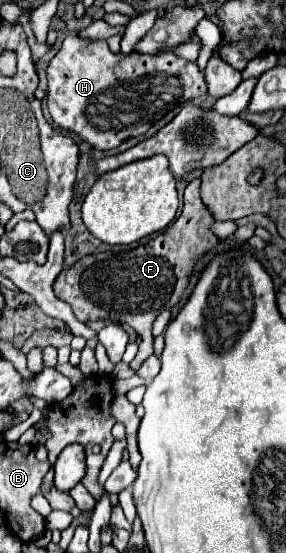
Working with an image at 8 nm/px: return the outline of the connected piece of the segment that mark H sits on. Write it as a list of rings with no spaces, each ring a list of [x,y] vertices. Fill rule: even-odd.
[[[71,35],[63,41],[59,53],[51,59],[47,67],[47,109],[51,113],[51,119],[57,127],[77,133],[83,141],[87,141],[91,147],[99,151],[115,149],[129,137],[143,135],[151,125],[155,125],[161,117],[175,109],[181,103],[199,99],[207,93],[207,85],[203,81],[203,73],[199,71],[197,63],[185,61],[177,57],[175,53],[157,53],[157,55],[145,55],[145,53],[111,53],[107,47],[107,41],[87,41],[77,35]]]

